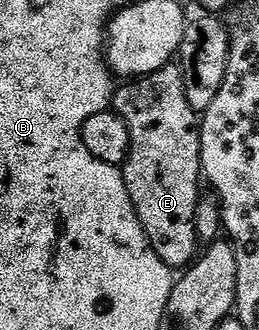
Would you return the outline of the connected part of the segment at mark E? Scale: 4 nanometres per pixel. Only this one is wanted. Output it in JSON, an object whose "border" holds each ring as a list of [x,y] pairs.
{"border":[[[171,62],[161,69],[129,79],[115,89],[111,107],[124,119],[130,130],[130,150],[122,165],[126,190],[136,211],[138,222],[146,234],[152,249],[173,270],[184,270],[197,259],[198,241],[194,214],[196,203],[202,195],[202,173],[200,170],[200,120],[186,98],[184,72],[179,63]]]}

